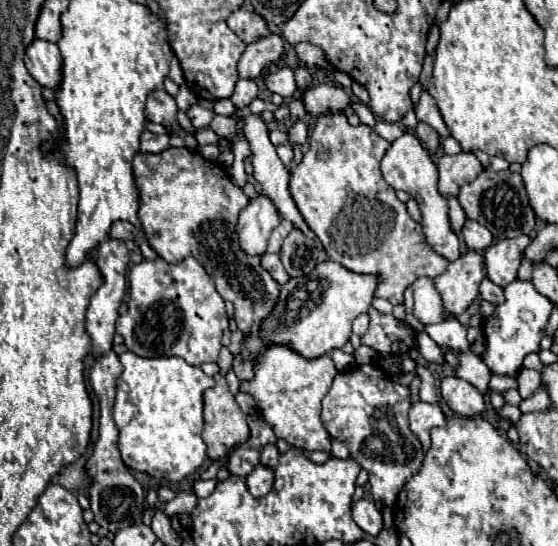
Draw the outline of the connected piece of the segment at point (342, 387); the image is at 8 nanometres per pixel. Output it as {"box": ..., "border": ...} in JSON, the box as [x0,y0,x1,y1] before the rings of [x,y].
{"box":[322,363,424,505],"border":[[[366,363],[352,371],[338,373],[326,397],[322,399],[322,423],[332,439],[342,441],[350,457],[368,471],[372,497],[382,505],[394,505],[402,485],[420,469],[424,451],[408,427],[410,389],[392,381],[382,367]]]}

